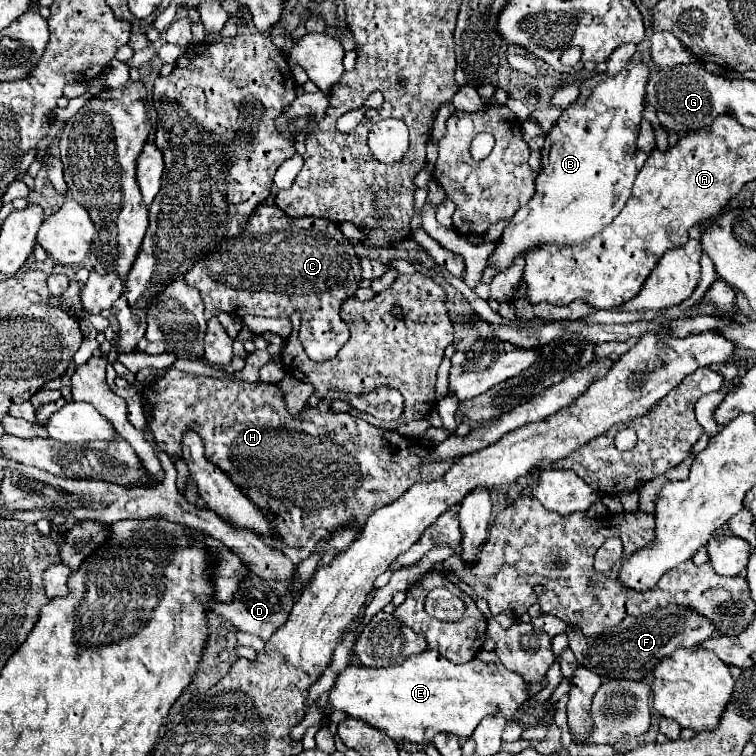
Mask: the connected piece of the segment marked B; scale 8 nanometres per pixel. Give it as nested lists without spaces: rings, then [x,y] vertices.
[[[643,62],[627,64],[617,76],[599,82],[587,100],[571,104],[545,136],[541,172],[535,196],[509,220],[503,238],[489,258],[497,270],[507,268],[517,254],[527,254],[543,242],[577,244],[599,234],[631,198],[637,176],[633,162],[643,114],[649,68]]]

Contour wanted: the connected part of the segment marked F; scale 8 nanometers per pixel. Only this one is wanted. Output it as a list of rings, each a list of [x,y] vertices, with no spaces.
[[[669,604],[665,608],[657,608],[649,614],[641,616],[627,616],[623,622],[609,632],[603,632],[599,636],[585,636],[579,628],[569,626],[569,648],[573,650],[577,662],[591,672],[607,678],[625,678],[625,680],[645,680],[651,670],[671,652],[675,652],[679,646],[693,648],[707,638],[711,638],[715,632],[715,624],[701,616],[699,612],[687,608],[687,606],[675,606]]]

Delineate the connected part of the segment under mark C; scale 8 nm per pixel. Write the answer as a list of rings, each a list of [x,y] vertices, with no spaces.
[[[261,204],[251,212],[251,218],[247,220],[243,232],[231,238],[231,242],[219,244],[215,252],[199,260],[185,274],[185,280],[189,286],[199,290],[207,318],[215,316],[217,312],[229,312],[235,316],[251,314],[275,318],[291,316],[291,312],[297,310],[301,314],[299,338],[307,356],[313,360],[333,360],[350,337],[348,326],[339,318],[339,310],[343,300],[355,296],[361,280],[361,266],[359,258],[355,256],[353,244],[341,234],[335,222],[325,218],[291,218],[273,204]]]

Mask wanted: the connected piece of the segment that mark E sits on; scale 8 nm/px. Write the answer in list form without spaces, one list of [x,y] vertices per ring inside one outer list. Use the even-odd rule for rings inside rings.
[[[425,650],[391,668],[347,666],[331,688],[329,702],[349,716],[363,718],[393,740],[427,744],[439,732],[469,738],[483,718],[497,712],[501,712],[507,722],[517,720],[523,726],[535,726],[543,722],[549,712],[555,714],[557,704],[551,702],[551,698],[529,704],[531,696],[527,682],[523,682],[517,672],[507,670],[501,662],[485,664],[479,658],[473,658],[467,664],[453,664],[437,650]]]

